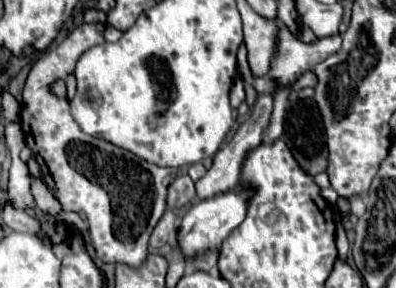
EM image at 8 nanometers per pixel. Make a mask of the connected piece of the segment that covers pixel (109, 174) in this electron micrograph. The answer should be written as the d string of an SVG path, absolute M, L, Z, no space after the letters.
M80 24L74 32L70 32L56 48L48 50L30 70L24 92L22 92L22 112L20 112L20 124L24 130L26 144L32 148L32 154L42 170L42 180L52 188L58 202L62 204L64 212L82 212L90 224L90 240L96 250L96 256L102 262L112 264L128 264L132 268L140 268L142 262L148 256L148 238L162 218L166 210L166 190L172 182L172 170L160 168L156 164L150 164L136 154L130 154L124 148L118 148L106 140L94 138L90 134L84 134L80 126L74 122L70 114L70 106L66 98L60 98L50 92L50 86L56 80L64 80L74 72L74 66L78 58L92 46L104 44L108 40L106 36L106 24Z

